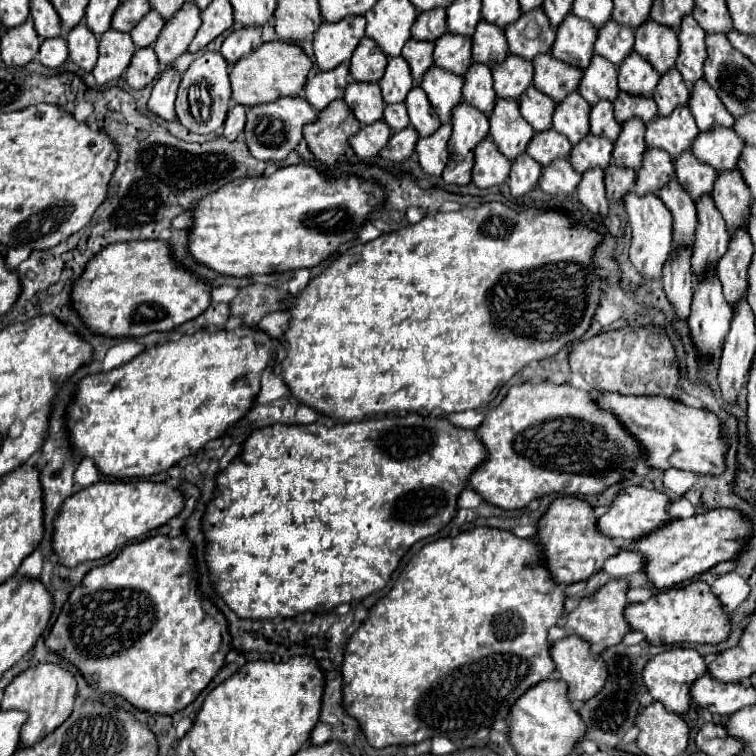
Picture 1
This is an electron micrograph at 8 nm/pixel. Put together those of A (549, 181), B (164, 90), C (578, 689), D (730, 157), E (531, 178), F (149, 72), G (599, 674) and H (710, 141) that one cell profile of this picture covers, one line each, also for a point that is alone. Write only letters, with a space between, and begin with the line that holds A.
A
B
C G
D H
E
F

